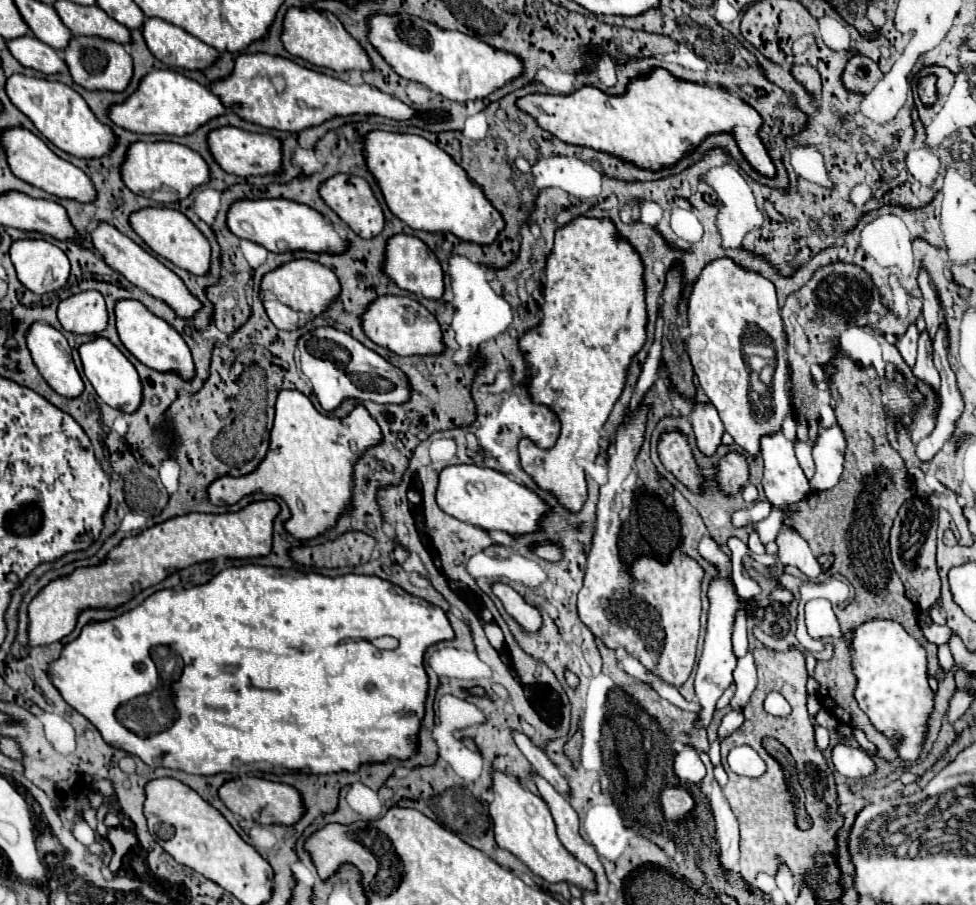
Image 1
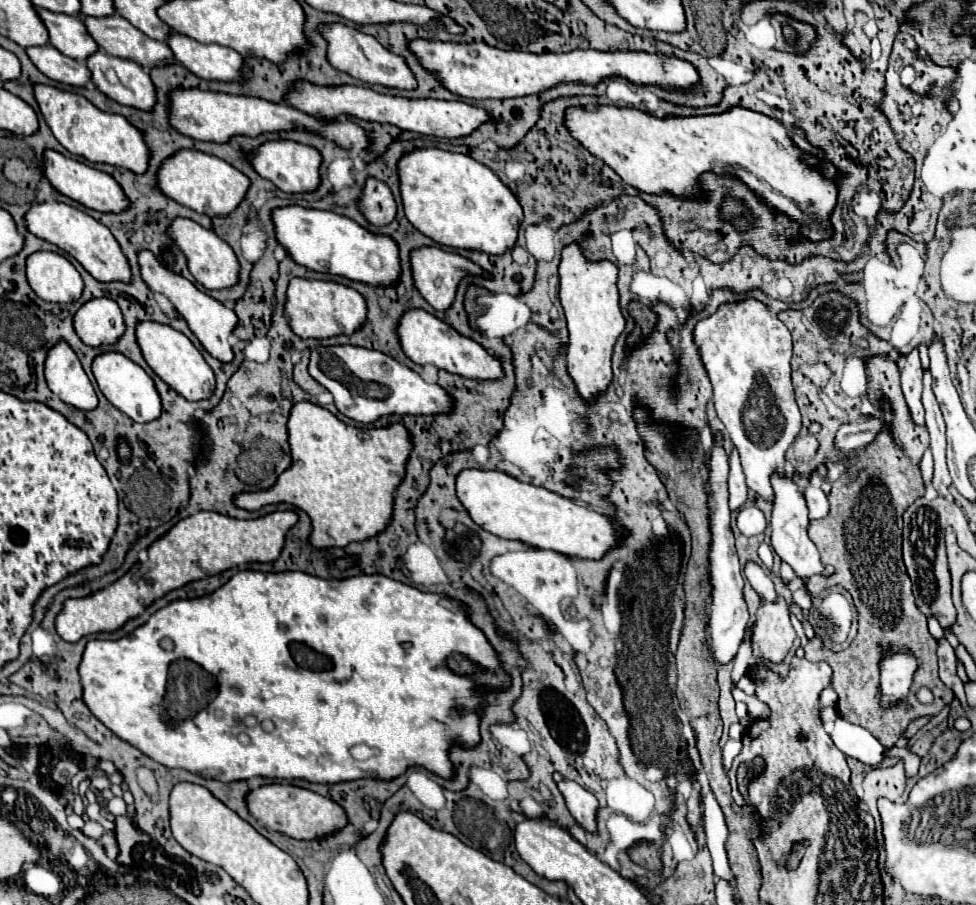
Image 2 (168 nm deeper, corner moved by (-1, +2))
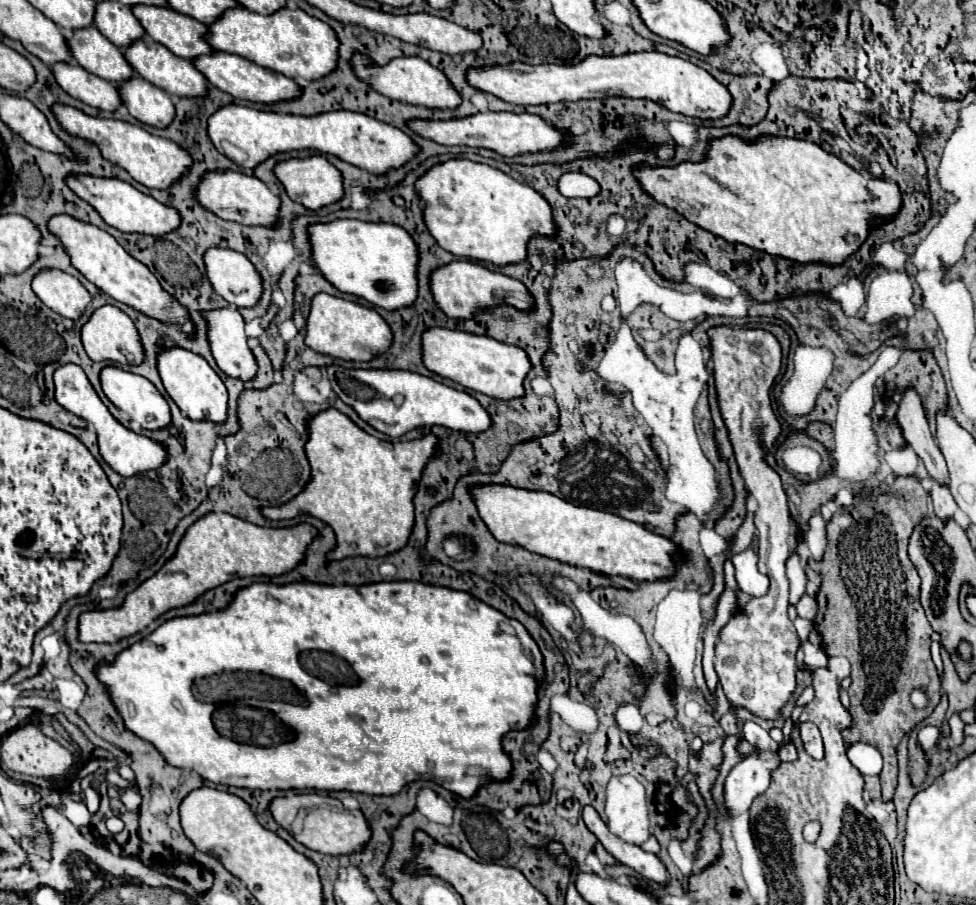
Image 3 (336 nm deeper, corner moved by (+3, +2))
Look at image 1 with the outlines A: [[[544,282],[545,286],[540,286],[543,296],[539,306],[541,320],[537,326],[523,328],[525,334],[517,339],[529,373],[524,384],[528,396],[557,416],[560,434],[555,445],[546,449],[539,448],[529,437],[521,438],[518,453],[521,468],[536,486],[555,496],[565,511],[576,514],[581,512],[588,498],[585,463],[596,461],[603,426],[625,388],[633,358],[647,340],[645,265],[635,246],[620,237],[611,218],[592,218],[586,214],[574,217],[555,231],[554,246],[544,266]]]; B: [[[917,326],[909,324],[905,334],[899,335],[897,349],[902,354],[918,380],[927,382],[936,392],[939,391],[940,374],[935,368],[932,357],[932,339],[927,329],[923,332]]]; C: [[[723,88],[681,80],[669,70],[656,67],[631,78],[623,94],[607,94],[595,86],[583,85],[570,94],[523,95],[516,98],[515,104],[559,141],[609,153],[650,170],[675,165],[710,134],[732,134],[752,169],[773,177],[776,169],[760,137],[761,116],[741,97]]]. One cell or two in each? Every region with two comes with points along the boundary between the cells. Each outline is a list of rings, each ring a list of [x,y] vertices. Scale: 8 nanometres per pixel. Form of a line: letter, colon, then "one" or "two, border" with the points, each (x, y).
A: one
B: two, border (920, 333), (917, 339), (917, 351), (912, 369)
C: one

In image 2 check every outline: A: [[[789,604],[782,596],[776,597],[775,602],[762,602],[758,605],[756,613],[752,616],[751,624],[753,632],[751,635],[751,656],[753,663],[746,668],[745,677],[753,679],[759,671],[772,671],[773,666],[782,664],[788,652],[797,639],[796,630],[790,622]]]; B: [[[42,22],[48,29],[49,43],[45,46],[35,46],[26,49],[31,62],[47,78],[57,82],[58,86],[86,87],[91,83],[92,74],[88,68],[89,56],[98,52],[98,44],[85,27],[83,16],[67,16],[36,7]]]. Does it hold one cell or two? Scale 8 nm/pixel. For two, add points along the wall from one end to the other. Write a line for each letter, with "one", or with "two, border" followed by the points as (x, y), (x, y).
A: one
B: two, border (48, 43), (51, 43), (65, 55), (85, 62)

